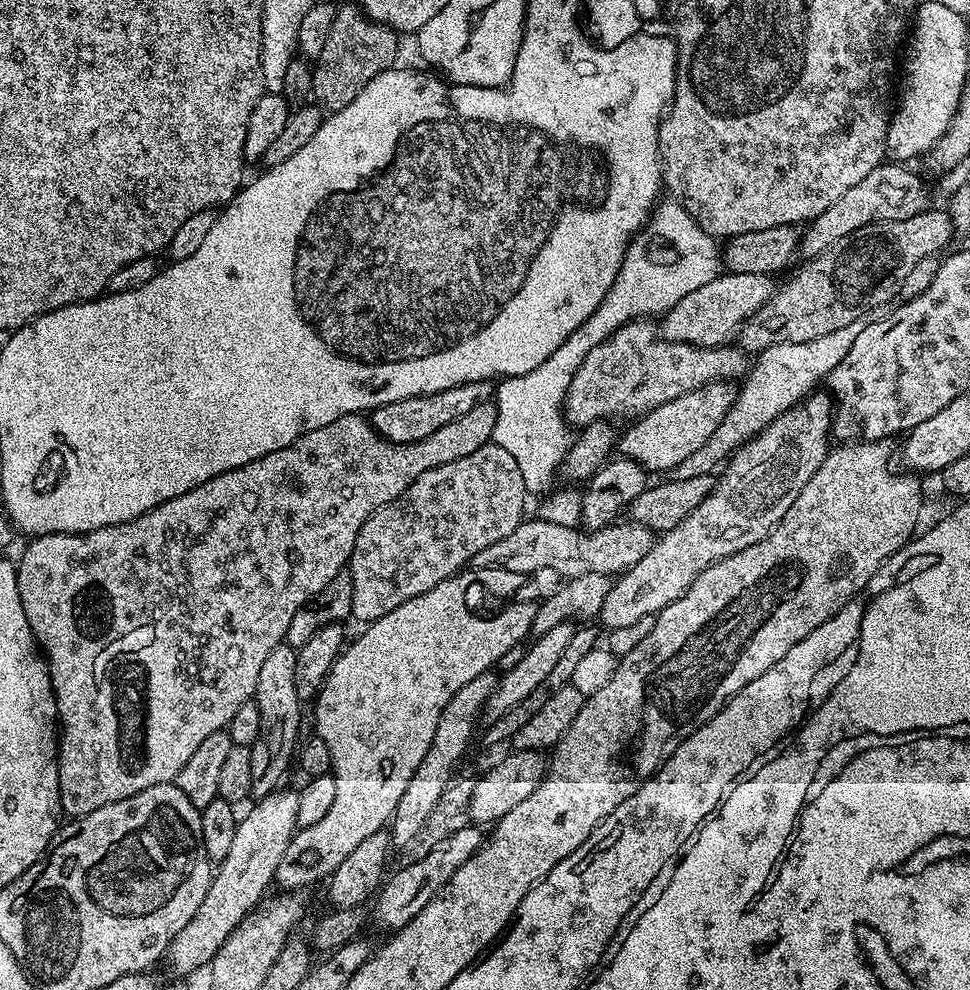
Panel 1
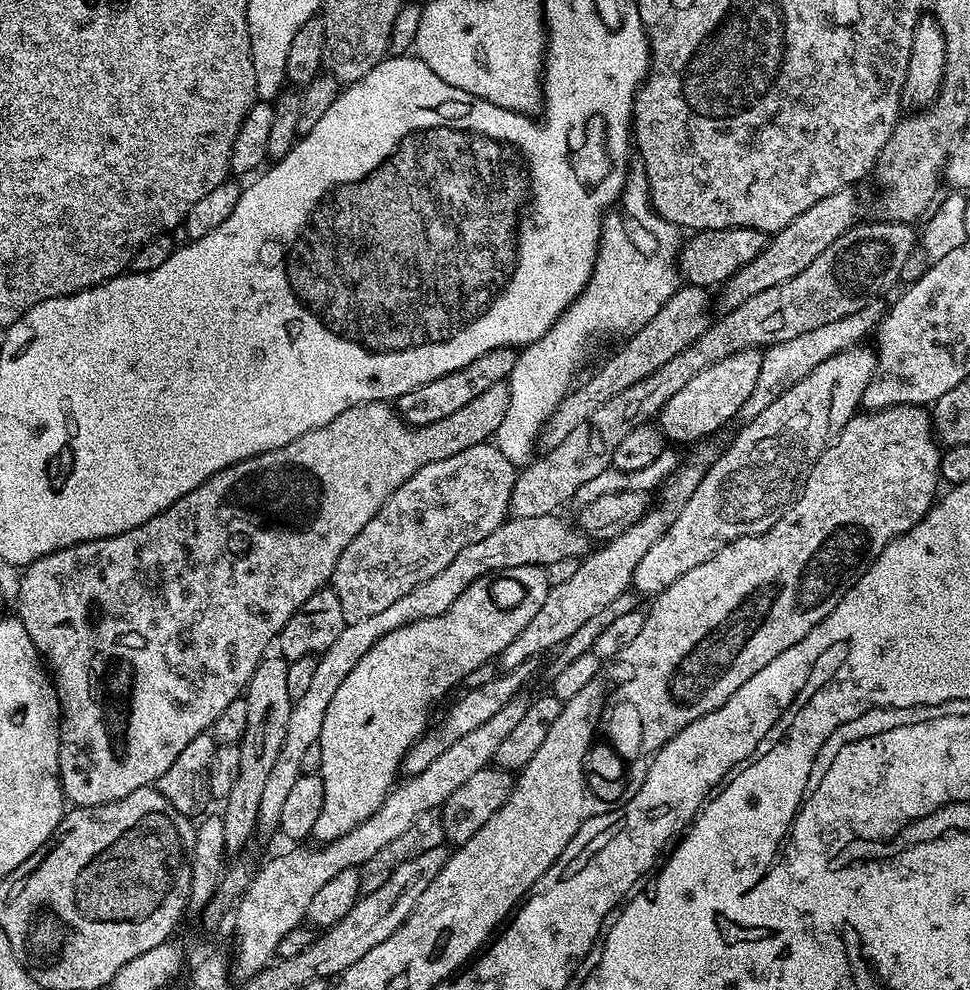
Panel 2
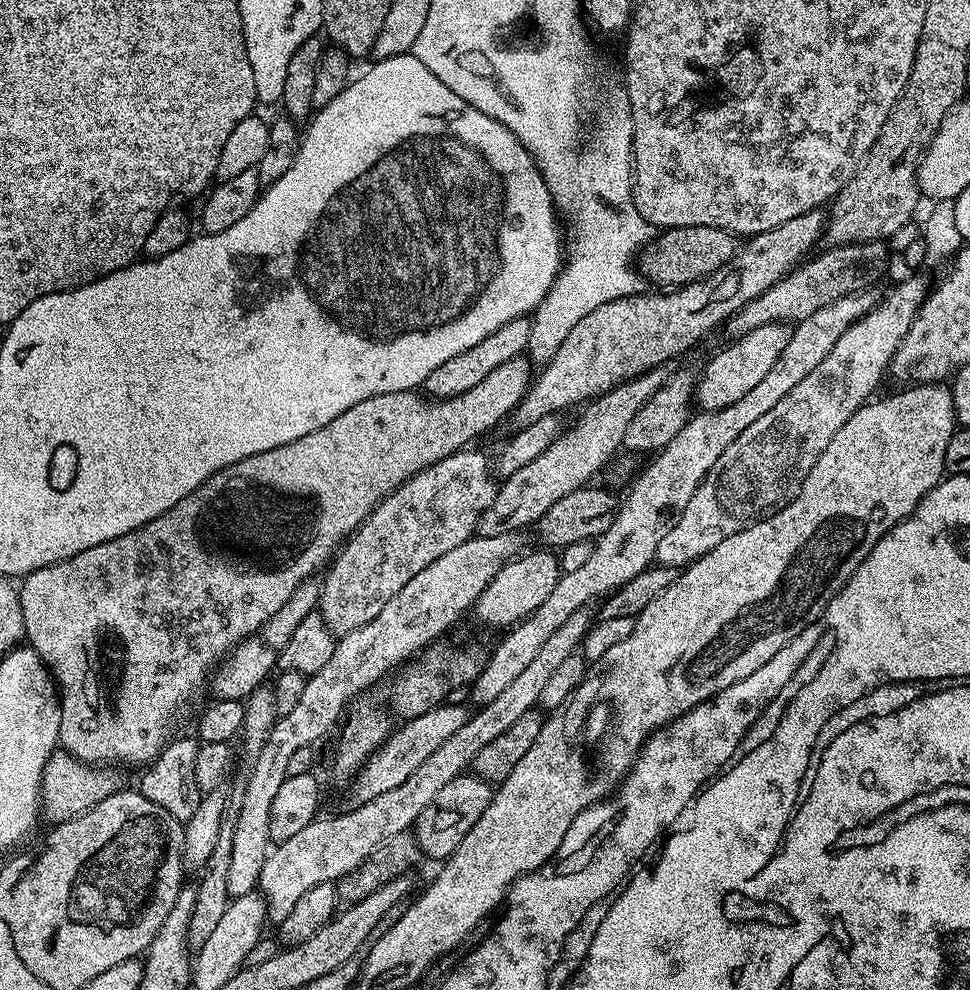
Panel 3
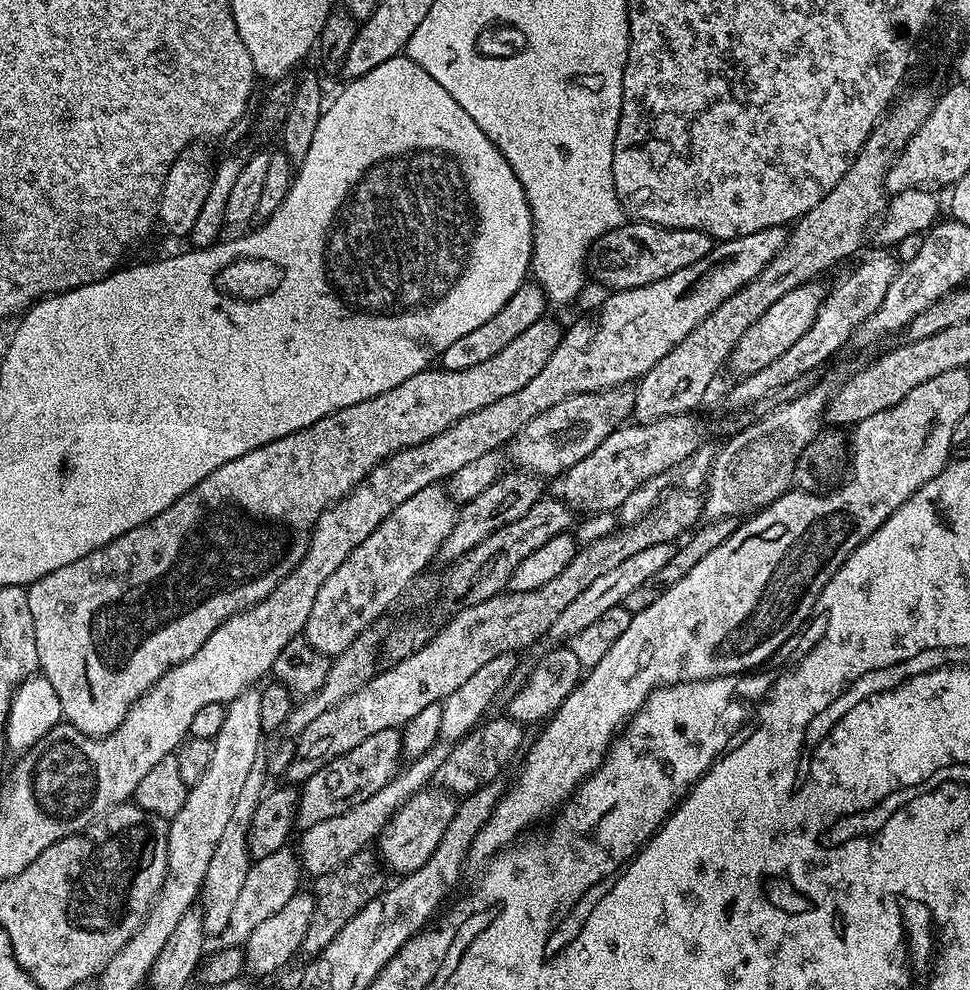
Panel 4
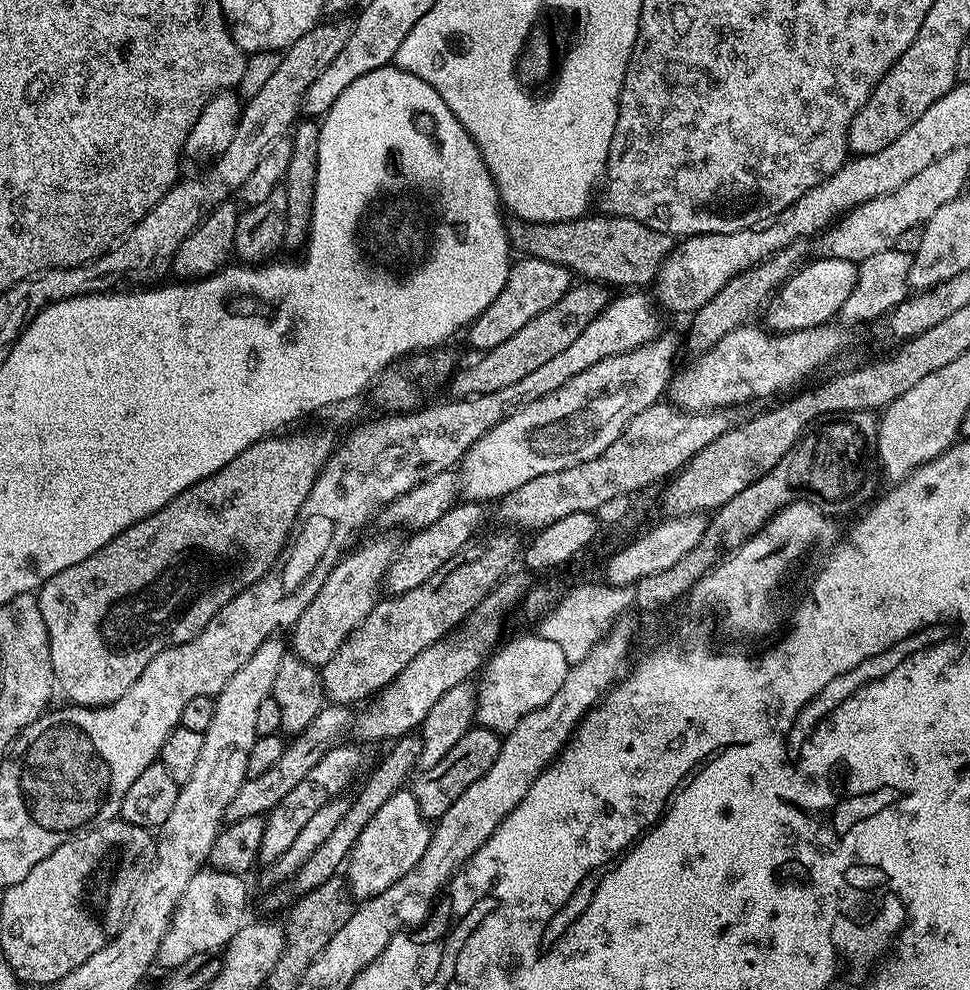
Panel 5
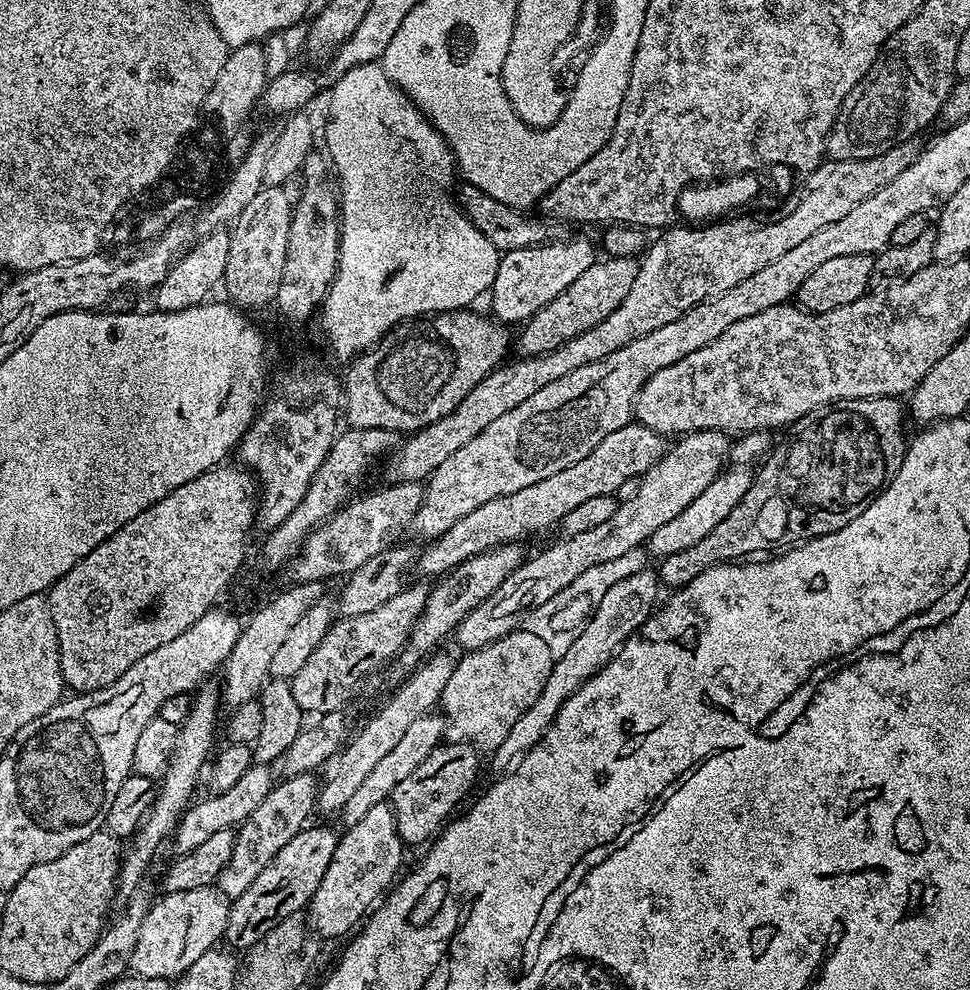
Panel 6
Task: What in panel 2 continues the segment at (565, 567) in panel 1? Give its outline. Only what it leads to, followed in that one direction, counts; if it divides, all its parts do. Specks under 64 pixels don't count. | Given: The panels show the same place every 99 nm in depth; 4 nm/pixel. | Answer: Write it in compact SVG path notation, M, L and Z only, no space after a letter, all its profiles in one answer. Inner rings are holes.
M559 515L539 516L538 518L518 518L512 516L504 521L494 534L487 538L482 538L482 542L474 542L474 546L465 546L446 566L446 570L441 570L439 574L434 574L434 578L426 578L410 594L398 598L398 602L393 602L386 606L379 614L370 614L370 618L362 618L345 623L342 634L334 638L334 646L330 646L317 659L314 679L310 681L310 687L302 698L298 698L290 710L290 722L286 722L286 738L282 741L282 748L278 750L278 758L274 761L274 766L270 769L270 774L266 777L266 786L262 789L262 799L258 805L258 816L256 818L256 832L276 832L280 826L282 809L286 803L294 782L298 782L301 776L302 753L310 746L320 743L322 734L322 718L326 718L326 706L330 704L330 698L334 698L334 690L342 686L346 674L358 666L360 659L386 634L398 630L404 624L413 624L416 620L434 618L441 616L458 598L466 591L478 578L487 576L494 572L510 570L514 566L526 566L527 564L538 564L547 566L562 558L580 558L589 551L590 541L579 527L567 524L564 520L559 520Z

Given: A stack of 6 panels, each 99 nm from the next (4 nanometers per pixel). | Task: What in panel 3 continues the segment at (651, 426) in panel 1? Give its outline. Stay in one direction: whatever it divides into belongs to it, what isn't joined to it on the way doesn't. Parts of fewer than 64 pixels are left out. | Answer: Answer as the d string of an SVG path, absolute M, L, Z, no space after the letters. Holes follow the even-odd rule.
M787 323L767 324L758 326L758 330L750 330L750 334L733 339L732 345L714 357L705 366L704 373L699 373L694 393L695 403L703 411L713 412L738 402L738 398L746 398L746 394L750 394L750 390L754 390L754 386L766 378L770 366L774 366L774 362L786 350L789 335Z

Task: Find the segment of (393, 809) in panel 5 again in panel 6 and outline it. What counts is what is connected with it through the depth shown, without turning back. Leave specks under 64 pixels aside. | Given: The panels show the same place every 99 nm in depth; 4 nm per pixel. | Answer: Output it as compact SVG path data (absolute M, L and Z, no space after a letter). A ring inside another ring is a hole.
M387 803L374 806L362 822L347 825L346 831L345 836L337 839L334 858L330 860L326 874L322 874L322 882L318 890L314 890L306 909L307 923L313 933L321 937L347 937L369 915L373 905L391 889L404 860L406 848L396 833L396 819Z

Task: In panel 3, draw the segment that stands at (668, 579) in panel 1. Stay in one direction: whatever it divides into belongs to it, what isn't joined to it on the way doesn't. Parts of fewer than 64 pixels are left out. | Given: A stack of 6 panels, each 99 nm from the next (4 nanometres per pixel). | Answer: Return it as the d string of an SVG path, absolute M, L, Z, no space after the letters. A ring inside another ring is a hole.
M912 274L909 280L904 280L885 300L881 299L876 307L859 316L852 325L834 342L834 347L774 410L769 410L767 414L762 414L754 426L749 426L726 446L722 458L714 462L714 466L706 474L706 478L694 490L694 498L686 502L684 508L679 509L678 517L680 521L673 523L662 534L662 542L658 542L655 563L657 565L683 570L692 563L693 560L700 559L718 542L722 542L727 536L732 536L738 530L746 530L752 524L772 516L778 510L782 510L793 498L802 490L804 479L810 474L814 462L830 446L830 438L842 430L842 426L851 416L856 413L863 404L869 403L872 391L880 384L880 379L886 376L895 356L902 338L906 336L906 330L910 328L910 322L914 320L930 284L927 284L922 277Z

